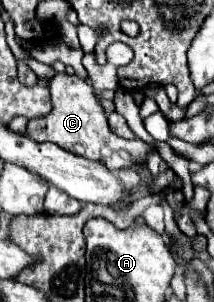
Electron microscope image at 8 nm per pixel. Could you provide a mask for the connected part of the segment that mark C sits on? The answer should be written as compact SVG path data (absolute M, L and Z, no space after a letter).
M55 74L55 78L49 82L49 90L51 90L53 110L49 116L29 120L29 126L27 126L29 138L39 140L39 142L53 142L71 154L103 162L109 170L131 168L137 162L145 160L147 152L153 150L153 146L145 144L139 138L125 140L125 138L115 136L109 130L105 110L97 102L97 96L93 94L93 88L89 86L87 80L79 76L69 76L69 74Z

